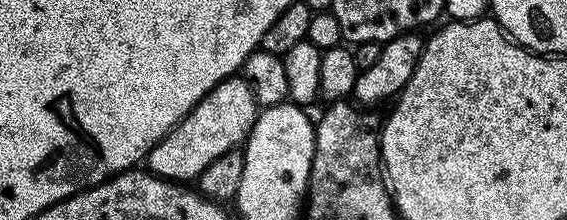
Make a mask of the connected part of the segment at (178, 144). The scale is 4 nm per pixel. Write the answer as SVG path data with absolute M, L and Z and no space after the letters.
M241 76L225 78L151 148L144 159L145 165L158 178L169 178L182 184L193 183L204 168L208 168L208 164L220 160L220 156L229 150L239 149L245 143L254 121L258 119L259 109L258 102L252 96L252 88L248 88Z

